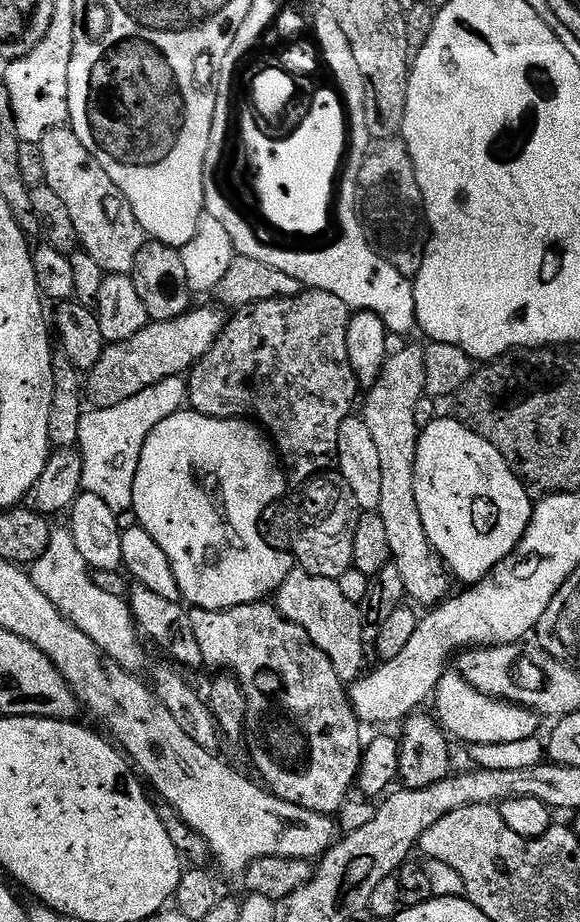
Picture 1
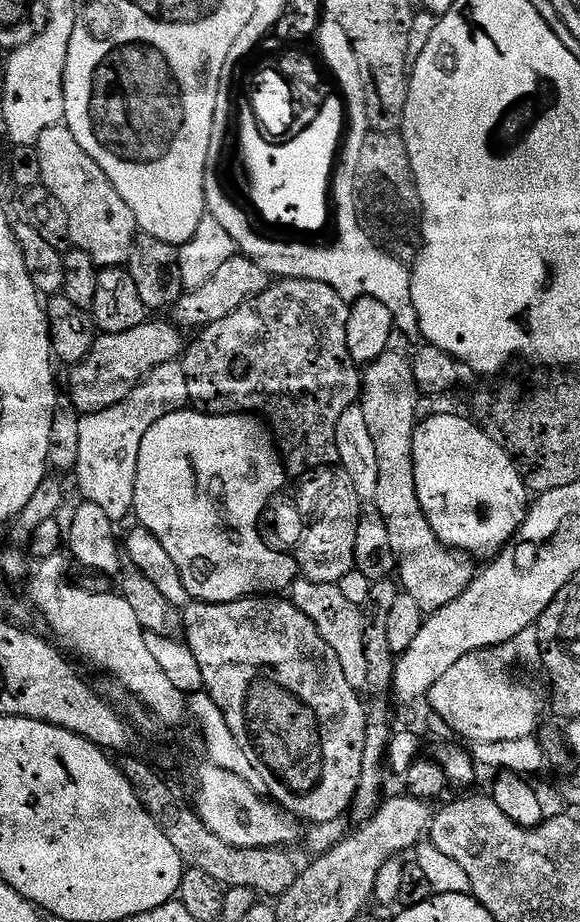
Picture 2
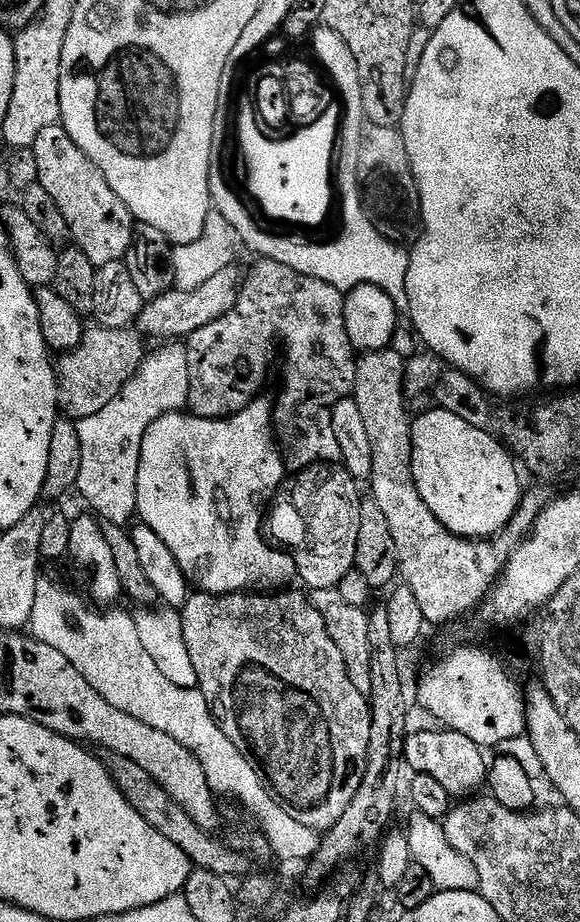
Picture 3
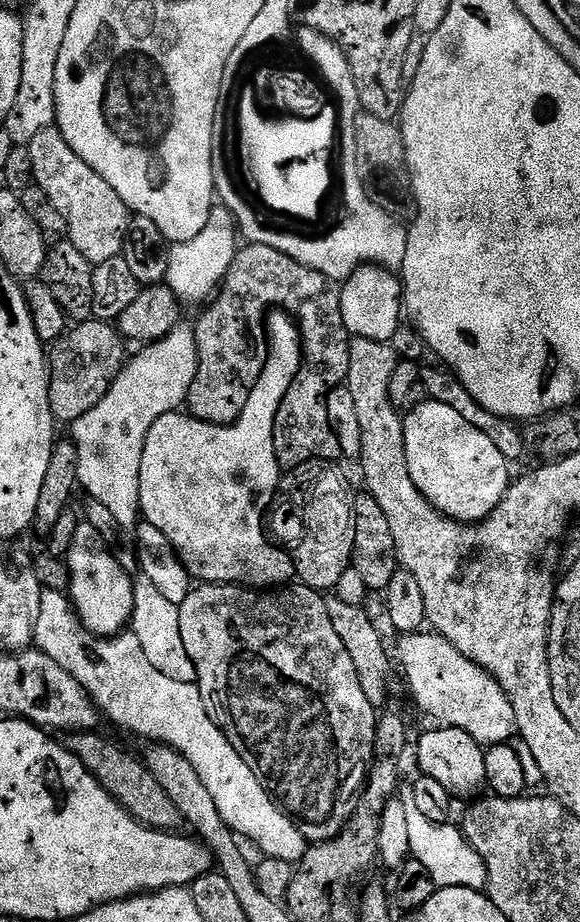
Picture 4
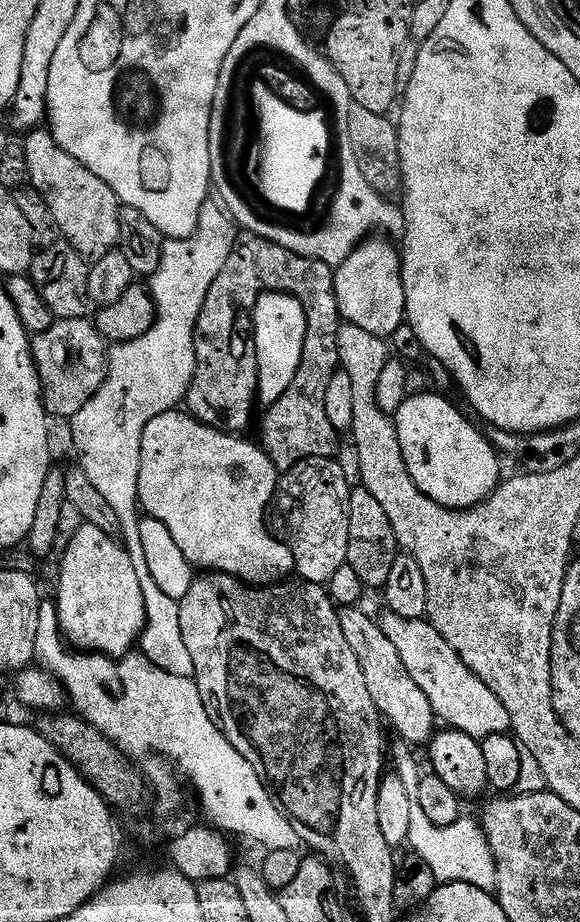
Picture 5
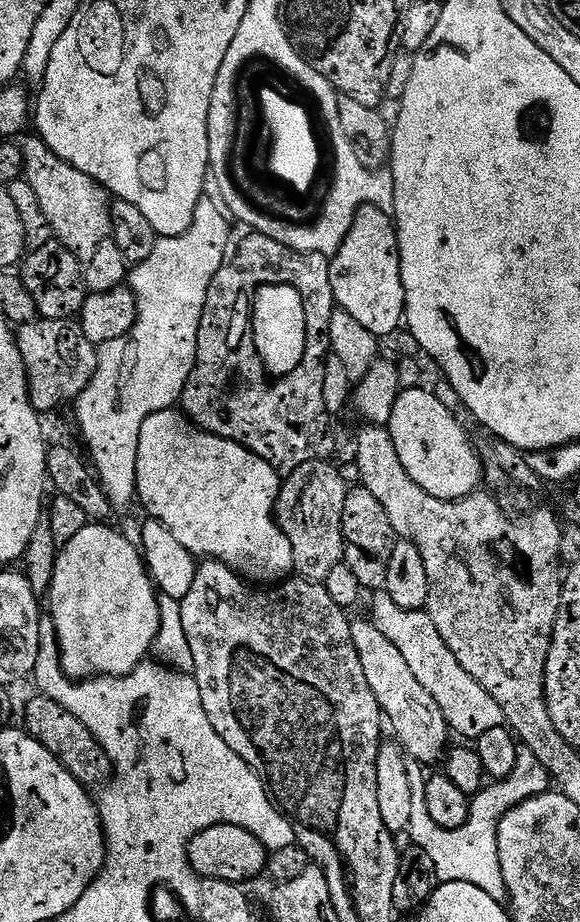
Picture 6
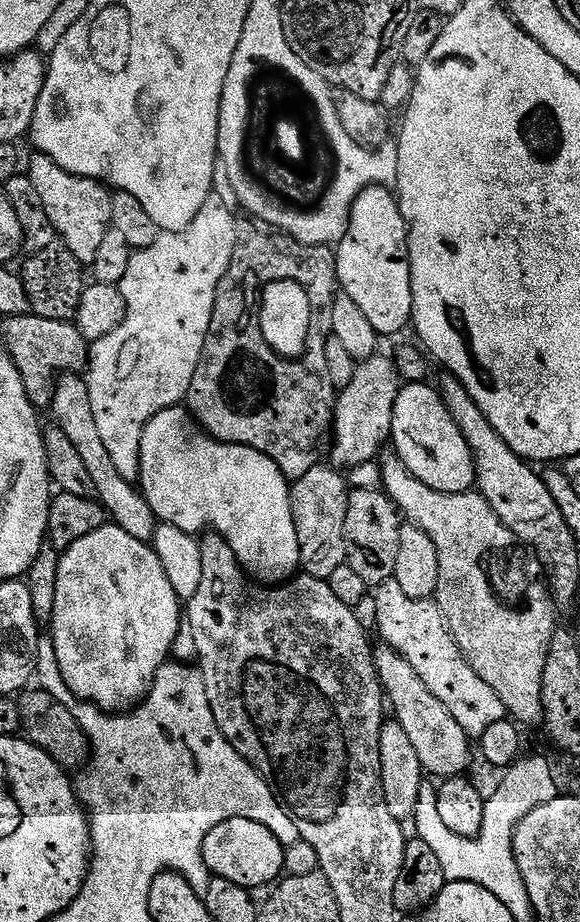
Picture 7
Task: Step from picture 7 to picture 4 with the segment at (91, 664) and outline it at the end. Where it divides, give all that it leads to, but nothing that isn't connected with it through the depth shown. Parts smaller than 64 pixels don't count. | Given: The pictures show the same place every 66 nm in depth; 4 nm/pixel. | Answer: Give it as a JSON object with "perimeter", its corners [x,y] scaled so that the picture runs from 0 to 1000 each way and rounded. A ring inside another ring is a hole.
{"perimeter":[[[138,567],[114,608],[124,628],[121,650],[147,681],[164,690],[191,692],[207,689],[228,671],[233,653],[229,626],[205,613],[162,570]]]}

